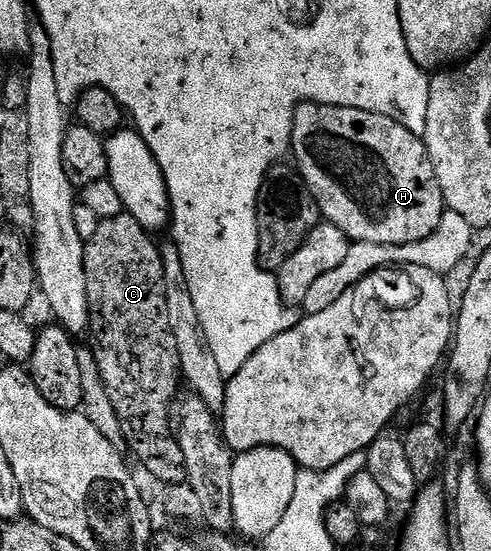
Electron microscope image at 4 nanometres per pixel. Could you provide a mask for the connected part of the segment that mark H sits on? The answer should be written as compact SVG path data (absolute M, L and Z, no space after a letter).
M308 101L299 105L294 113L292 157L298 160L297 172L310 196L317 201L323 218L340 227L349 235L351 242L381 245L420 243L440 228L442 217L448 212L425 140L408 131L397 117Z

